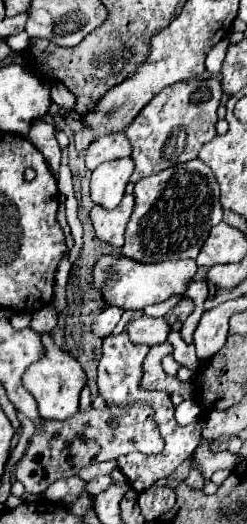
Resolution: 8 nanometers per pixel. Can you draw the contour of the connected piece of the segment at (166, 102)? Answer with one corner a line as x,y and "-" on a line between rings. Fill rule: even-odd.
206,78
168,86
150,104
146,104
144,110
126,128
126,136
132,144
132,160
136,164
130,182
138,182
140,178
146,178
150,174
198,158
200,148
216,136
214,124
220,98
222,98
220,80
-
182,130
186,134
184,150
182,150

